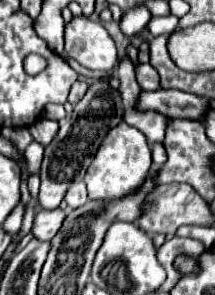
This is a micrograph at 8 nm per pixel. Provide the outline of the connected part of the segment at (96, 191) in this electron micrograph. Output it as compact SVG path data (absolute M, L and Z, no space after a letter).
M126 122L118 124L110 134L106 134L102 146L98 148L92 166L86 172L86 186L88 186L88 198L90 200L118 200L124 196L134 194L148 178L150 174L150 146L146 142L146 136L128 126Z

